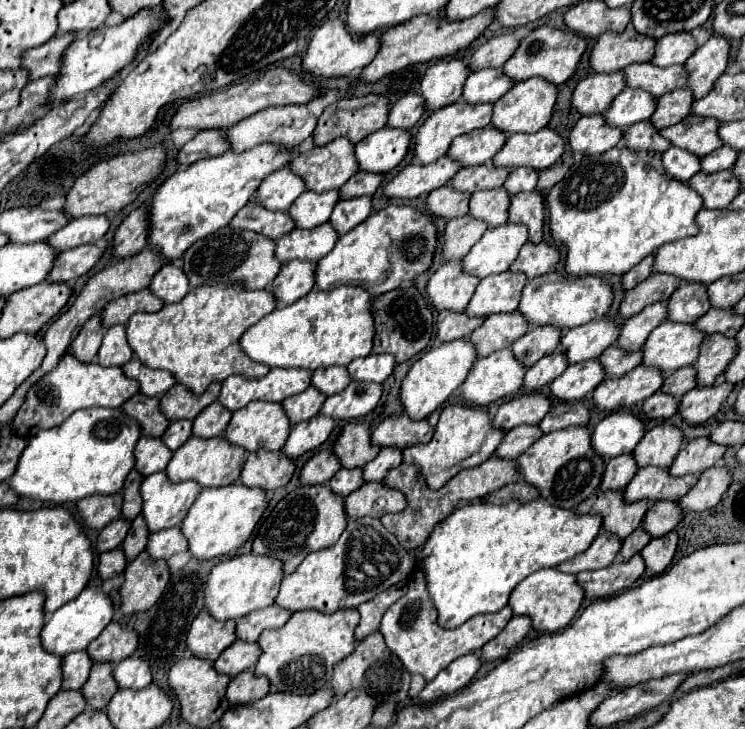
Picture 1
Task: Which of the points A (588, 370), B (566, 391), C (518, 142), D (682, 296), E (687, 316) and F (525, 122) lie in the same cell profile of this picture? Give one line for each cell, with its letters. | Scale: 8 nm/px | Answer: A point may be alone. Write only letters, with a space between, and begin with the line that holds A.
A B
C
D E
F

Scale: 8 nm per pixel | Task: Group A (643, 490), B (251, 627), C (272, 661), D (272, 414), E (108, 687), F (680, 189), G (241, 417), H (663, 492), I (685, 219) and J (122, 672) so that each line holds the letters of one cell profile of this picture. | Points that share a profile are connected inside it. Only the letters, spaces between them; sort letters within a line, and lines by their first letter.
A H
B
C
D G
E
F I
J

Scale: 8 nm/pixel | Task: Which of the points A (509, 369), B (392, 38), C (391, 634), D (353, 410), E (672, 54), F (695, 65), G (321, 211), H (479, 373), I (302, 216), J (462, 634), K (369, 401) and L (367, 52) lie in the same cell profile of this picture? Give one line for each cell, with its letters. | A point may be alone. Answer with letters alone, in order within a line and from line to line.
A H
B
C J
D K
E
F
G I
L

